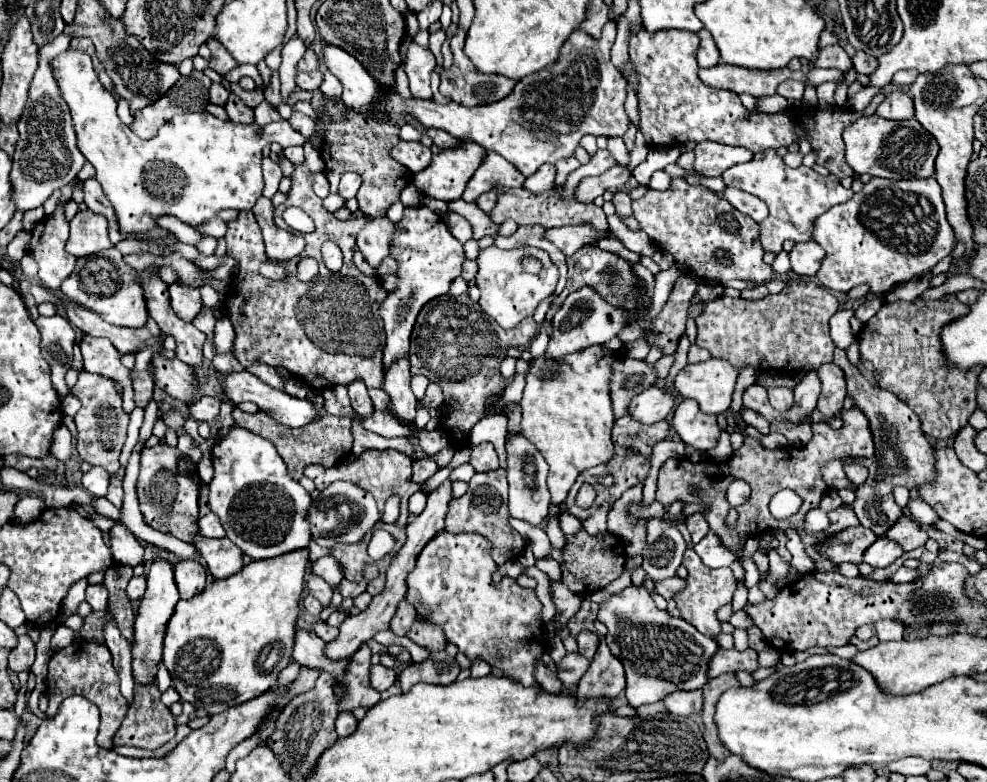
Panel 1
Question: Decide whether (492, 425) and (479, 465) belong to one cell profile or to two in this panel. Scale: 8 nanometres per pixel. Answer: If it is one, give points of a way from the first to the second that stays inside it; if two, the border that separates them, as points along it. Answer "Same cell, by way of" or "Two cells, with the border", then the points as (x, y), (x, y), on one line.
Two cells, with the border (471, 447), (475, 447), (475, 445), (481, 444), (485, 441), (491, 442), (494, 445), (494, 448), (496, 449), (496, 454), (499, 458), (499, 469)

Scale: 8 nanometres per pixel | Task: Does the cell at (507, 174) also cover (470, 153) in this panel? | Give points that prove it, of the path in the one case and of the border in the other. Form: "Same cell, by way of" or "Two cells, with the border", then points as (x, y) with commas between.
Two cells, with the border (462, 197), (470, 178), (472, 178), (474, 172), (478, 170), (486, 159), (487, 151)

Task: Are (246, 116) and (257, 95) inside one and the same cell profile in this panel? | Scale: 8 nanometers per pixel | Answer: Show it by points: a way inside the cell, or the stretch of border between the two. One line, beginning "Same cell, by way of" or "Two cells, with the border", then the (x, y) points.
Two cells, with the border (232, 93), (236, 94), (246, 106), (253, 110)

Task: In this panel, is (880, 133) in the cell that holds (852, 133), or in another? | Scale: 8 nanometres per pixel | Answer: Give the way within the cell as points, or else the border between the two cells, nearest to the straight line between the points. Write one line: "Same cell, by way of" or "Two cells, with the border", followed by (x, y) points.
Same cell, by way of (866, 135)

